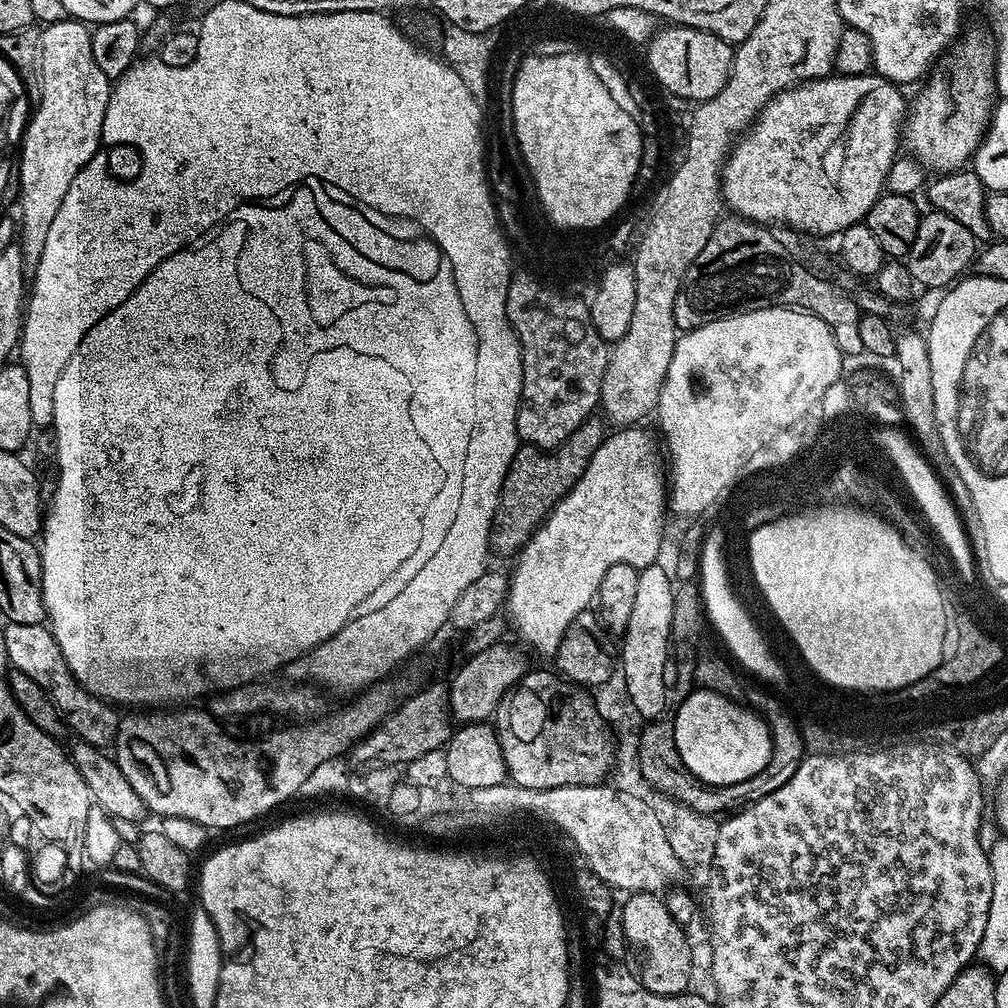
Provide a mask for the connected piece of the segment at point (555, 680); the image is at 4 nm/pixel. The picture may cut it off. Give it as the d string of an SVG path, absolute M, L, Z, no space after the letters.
M532 670L523 676L496 709L494 727L502 746L508 780L523 788L546 790L567 784L599 784L607 781L613 771L616 754L614 736L600 716L593 693L555 671Z

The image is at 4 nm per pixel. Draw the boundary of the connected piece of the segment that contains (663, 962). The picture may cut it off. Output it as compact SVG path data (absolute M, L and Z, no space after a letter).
M633 892L631 895L627 897L628 900L625 904L622 904L620 908L621 912L621 922L624 927L624 937L627 940L627 943L631 945L632 948L636 947L638 951L644 955L644 972L641 971L639 973L640 983L646 986L646 990L650 990L654 994L658 994L659 996L679 996L681 994L687 993L689 991L688 983L692 980L692 948L688 945L688 936L683 927L680 926L678 922L674 920L670 916L670 911L666 910L666 906L664 905L663 899L655 892Z

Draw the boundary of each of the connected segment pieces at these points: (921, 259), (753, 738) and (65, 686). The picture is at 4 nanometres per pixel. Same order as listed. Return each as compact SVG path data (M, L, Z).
M928 210L920 217L918 234L914 234L914 242L908 251L906 265L912 279L921 289L924 287L944 290L955 284L973 267L977 255L977 238L970 234L970 230L966 230L966 226L962 226L962 222L954 222L954 218L946 214Z
M700 686L683 697L680 709L674 713L673 736L677 743L678 752L681 754L685 769L701 782L713 789L727 790L731 784L746 782L746 778L754 778L770 762L772 757L772 735L768 729L768 723L751 708L723 696L717 692L710 692Z
M9 624L3 625L2 639L6 642L6 654L9 665L15 671L26 674L26 678L34 678L38 686L44 688L49 700L56 707L65 725L77 732L83 743L91 744L93 748L107 749L115 745L116 735L120 729L121 713L106 700L91 696L81 684L70 674L58 644L52 636L51 628L44 624Z

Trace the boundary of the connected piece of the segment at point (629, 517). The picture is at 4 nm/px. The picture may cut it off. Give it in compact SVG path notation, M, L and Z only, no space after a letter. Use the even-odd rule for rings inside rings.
M624 426L613 432L616 432L613 436L612 433L605 435L602 446L598 446L594 458L590 458L590 466L586 466L578 482L553 506L552 513L524 543L514 560L516 573L512 572L508 581L507 619L511 631L513 628L520 635L519 643L529 644L540 656L555 657L571 624L593 607L610 566L628 563L642 569L661 559L660 543L664 540L664 512L668 498L666 460L661 445L644 426Z

